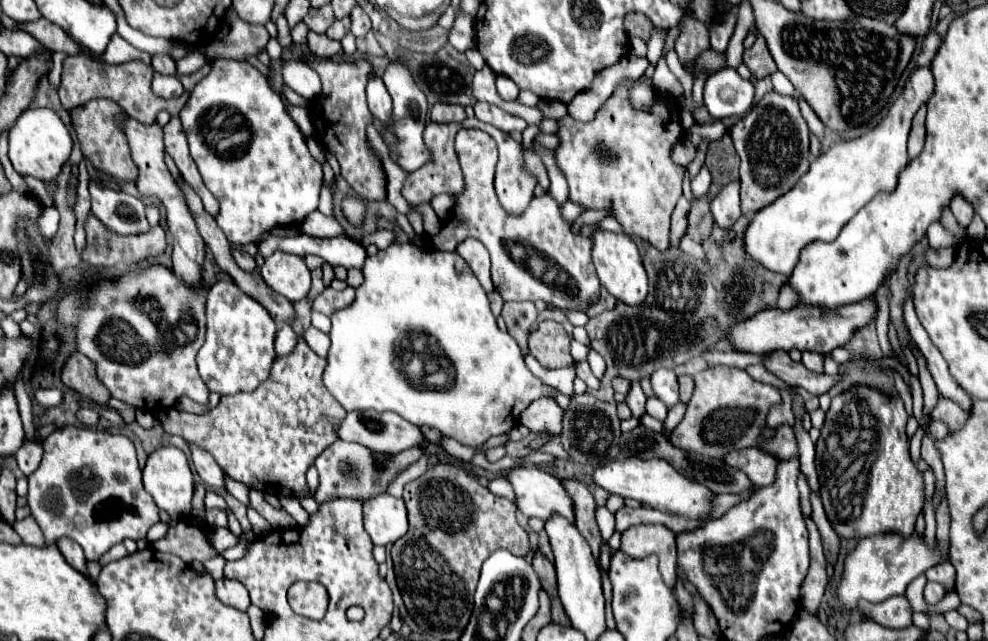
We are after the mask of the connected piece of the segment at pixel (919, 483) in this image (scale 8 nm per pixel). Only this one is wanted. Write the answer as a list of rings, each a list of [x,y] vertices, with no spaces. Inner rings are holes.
[[[853,385],[845,393],[831,399],[831,407],[825,417],[825,425],[821,429],[821,437],[817,441],[817,473],[821,483],[821,501],[825,513],[841,539],[861,539],[877,533],[901,531],[903,535],[913,533],[917,513],[923,511],[925,487],[923,475],[911,461],[909,455],[909,439],[905,435],[907,413],[901,397],[885,395],[867,385]],[[833,435],[857,435],[857,441],[845,441],[841,437],[839,447],[833,449]]]

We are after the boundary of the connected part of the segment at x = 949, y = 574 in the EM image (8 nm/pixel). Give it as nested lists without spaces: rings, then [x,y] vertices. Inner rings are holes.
[[[949,560],[928,569],[925,572],[928,581],[936,581],[950,591],[954,588],[956,571]]]

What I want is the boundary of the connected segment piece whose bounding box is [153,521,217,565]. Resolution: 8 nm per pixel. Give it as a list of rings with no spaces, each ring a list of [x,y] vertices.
[[[179,521],[175,527],[171,525],[167,535],[161,541],[153,543],[153,547],[157,551],[177,555],[189,565],[217,557],[217,551],[207,543],[205,533],[199,527],[189,525],[187,521]]]

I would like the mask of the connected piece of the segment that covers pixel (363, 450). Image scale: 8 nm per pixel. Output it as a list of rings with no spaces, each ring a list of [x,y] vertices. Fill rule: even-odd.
[[[337,439],[335,443],[331,443],[331,445],[315,459],[315,467],[317,467],[319,479],[321,479],[321,485],[319,485],[319,489],[317,489],[315,501],[317,501],[317,503],[325,503],[325,501],[331,501],[331,499],[335,499],[335,497],[353,497],[353,499],[367,501],[367,499],[371,499],[371,497],[375,497],[375,495],[381,495],[381,493],[385,491],[385,487],[387,487],[403,469],[407,469],[411,463],[415,463],[415,461],[421,457],[421,453],[423,453],[423,451],[421,451],[419,447],[407,449],[407,451],[403,451],[403,453],[391,457],[385,471],[377,471],[377,469],[375,469],[375,463],[373,463],[373,455],[371,455],[371,451],[369,451],[367,447]]]

